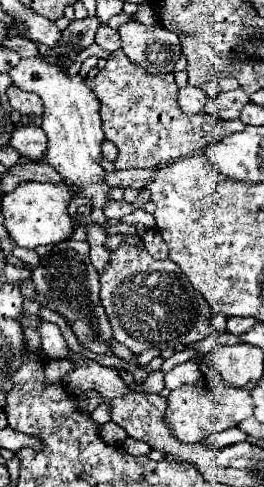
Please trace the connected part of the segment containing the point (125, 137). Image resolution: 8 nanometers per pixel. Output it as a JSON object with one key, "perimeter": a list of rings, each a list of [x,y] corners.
{"perimeter":[[[122,49],[112,53],[112,59],[106,61],[106,67],[100,69],[94,79],[86,77],[86,83],[92,91],[96,91],[100,99],[102,125],[110,127],[110,141],[118,147],[118,156],[114,162],[116,170],[132,167],[156,169],[192,151],[200,151],[202,147],[206,147],[206,143],[242,131],[246,127],[240,119],[214,119],[206,113],[186,115],[176,103],[178,87],[174,75],[150,75],[142,67],[132,63]]]}

